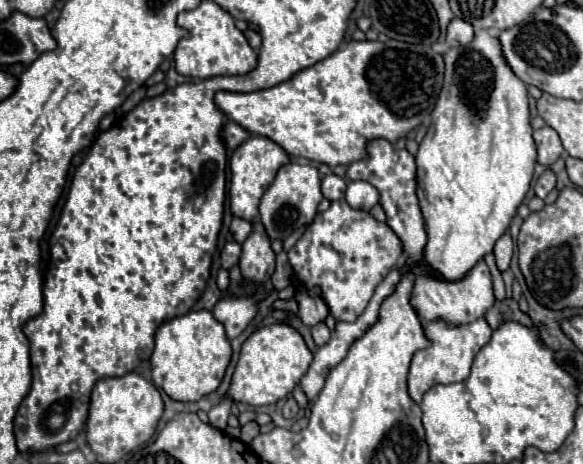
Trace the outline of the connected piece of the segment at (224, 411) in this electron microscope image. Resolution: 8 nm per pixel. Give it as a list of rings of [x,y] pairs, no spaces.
[[[226,398],[222,403],[214,406],[208,412],[209,423],[217,429],[225,430],[228,426],[228,418],[231,415],[231,407],[233,401],[231,398]]]

